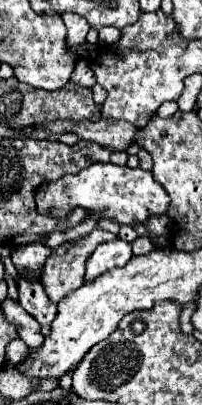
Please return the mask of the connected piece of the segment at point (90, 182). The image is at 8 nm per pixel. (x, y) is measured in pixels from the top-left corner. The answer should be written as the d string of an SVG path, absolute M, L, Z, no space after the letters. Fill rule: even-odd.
M93 163L89 169L83 169L77 175L67 175L59 181L47 183L47 187L37 193L35 201L41 213L65 217L73 207L85 207L91 213L101 213L101 217L115 219L119 225L133 225L135 221L145 223L149 215L161 215L169 205L165 189L153 179L151 171L143 171L141 167L117 167L113 163Z

